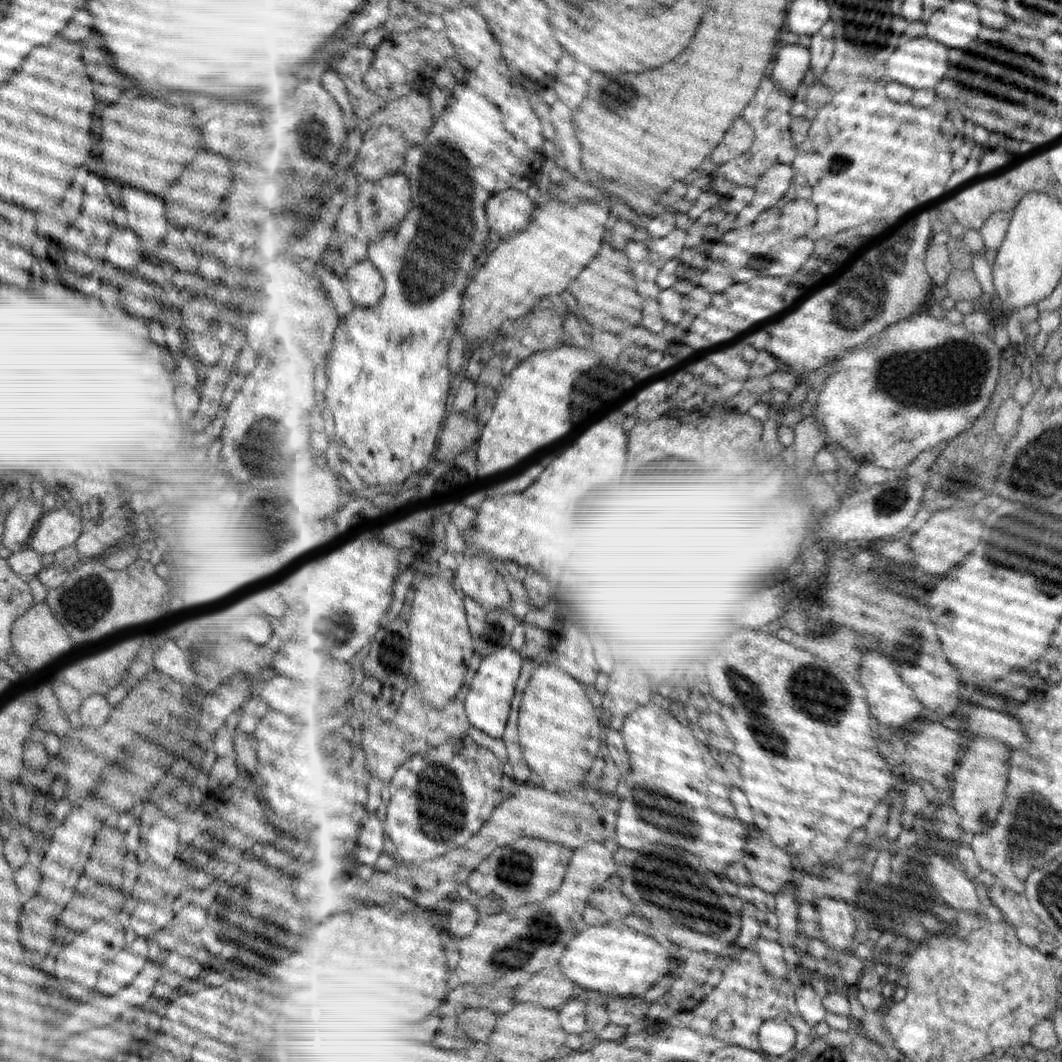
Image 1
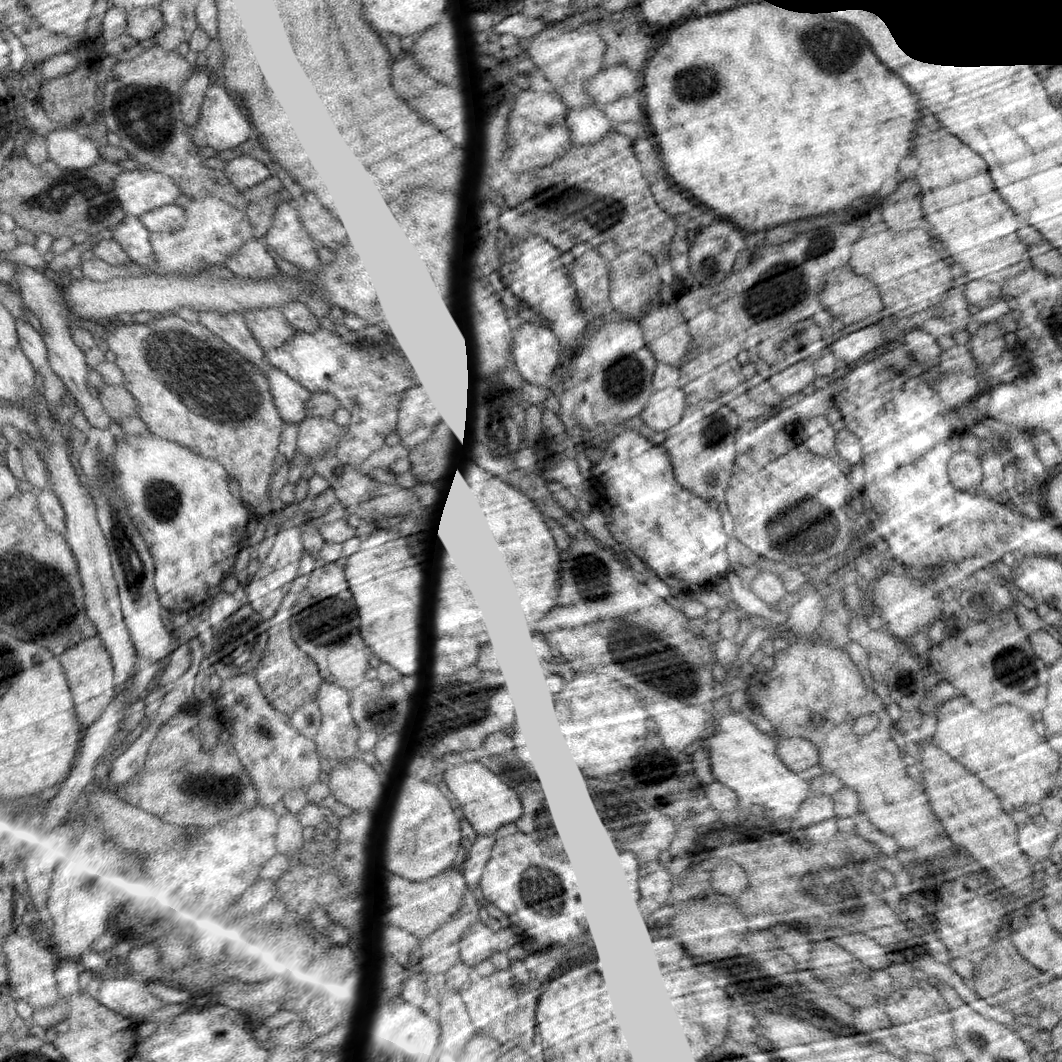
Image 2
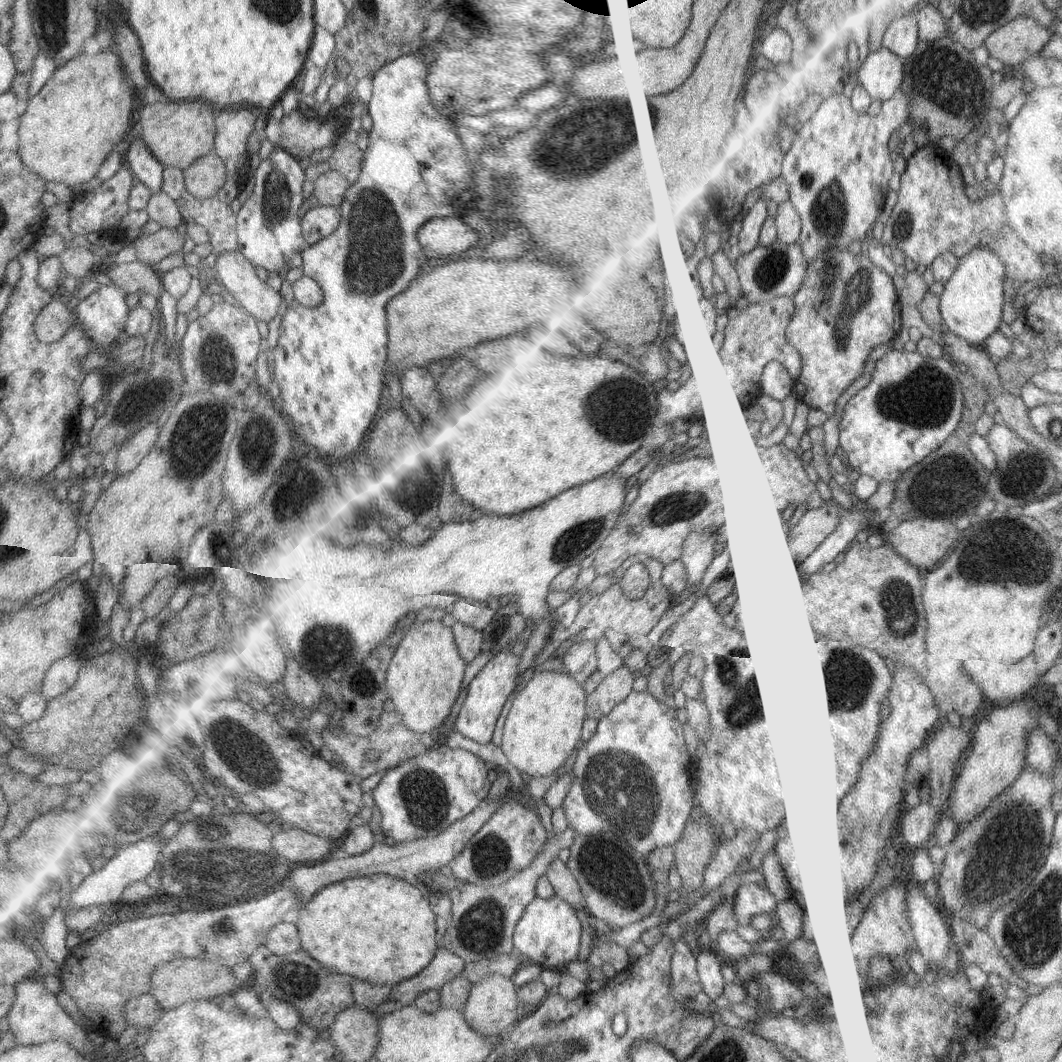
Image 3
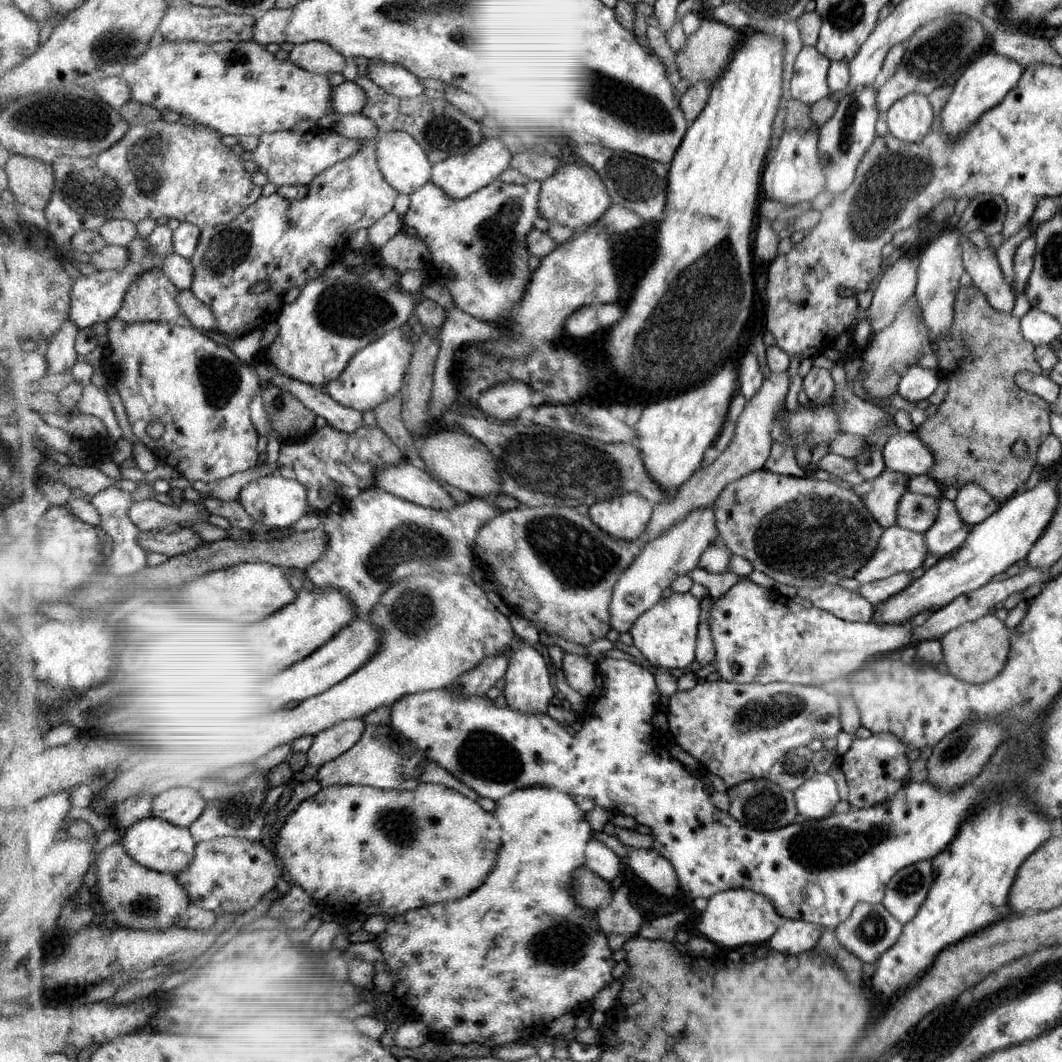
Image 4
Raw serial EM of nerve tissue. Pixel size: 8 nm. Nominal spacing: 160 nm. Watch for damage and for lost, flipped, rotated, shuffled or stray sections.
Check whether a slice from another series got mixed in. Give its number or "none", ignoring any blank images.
4

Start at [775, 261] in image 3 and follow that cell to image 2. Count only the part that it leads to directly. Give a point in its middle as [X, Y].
[367, 382]

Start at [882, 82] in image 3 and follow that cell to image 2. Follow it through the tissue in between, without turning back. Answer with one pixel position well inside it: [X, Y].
[138, 191]

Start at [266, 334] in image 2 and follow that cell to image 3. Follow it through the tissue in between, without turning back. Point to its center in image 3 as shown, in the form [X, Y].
[787, 225]

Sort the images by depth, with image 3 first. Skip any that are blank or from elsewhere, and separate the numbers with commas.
3, 1, 2

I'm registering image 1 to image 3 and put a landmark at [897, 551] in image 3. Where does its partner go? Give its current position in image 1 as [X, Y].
[903, 554]

